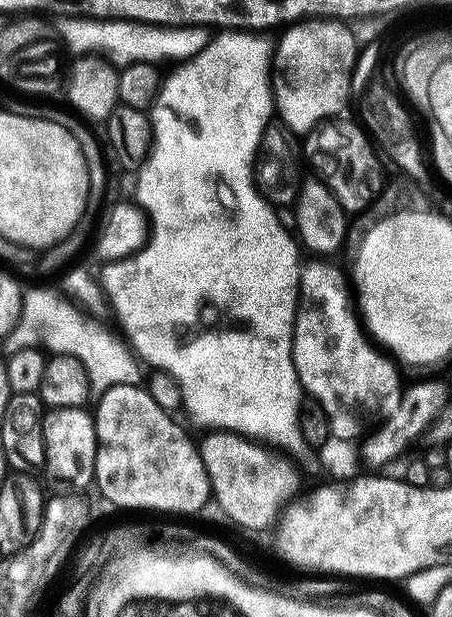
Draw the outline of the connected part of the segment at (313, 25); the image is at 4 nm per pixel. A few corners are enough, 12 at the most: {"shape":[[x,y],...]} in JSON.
{"shape":[[333,17],[287,26],[274,105],[302,137],[345,112],[360,44]]}

